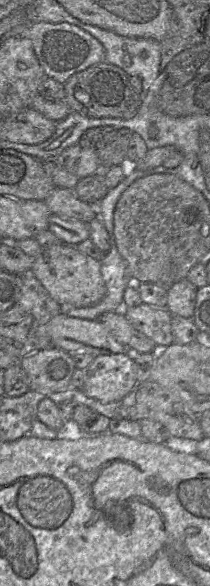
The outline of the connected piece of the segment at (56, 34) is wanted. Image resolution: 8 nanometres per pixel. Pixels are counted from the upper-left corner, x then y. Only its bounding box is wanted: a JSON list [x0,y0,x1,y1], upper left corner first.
[18,22,105,84]

